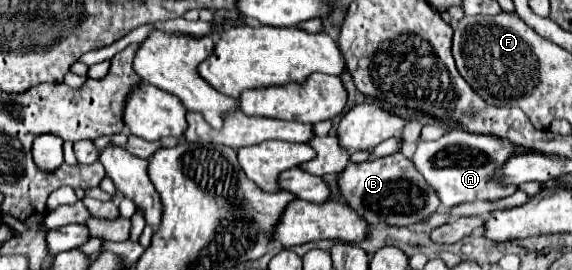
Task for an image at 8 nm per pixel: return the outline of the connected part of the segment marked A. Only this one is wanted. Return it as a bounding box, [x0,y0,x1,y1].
[413,129,529,208]

